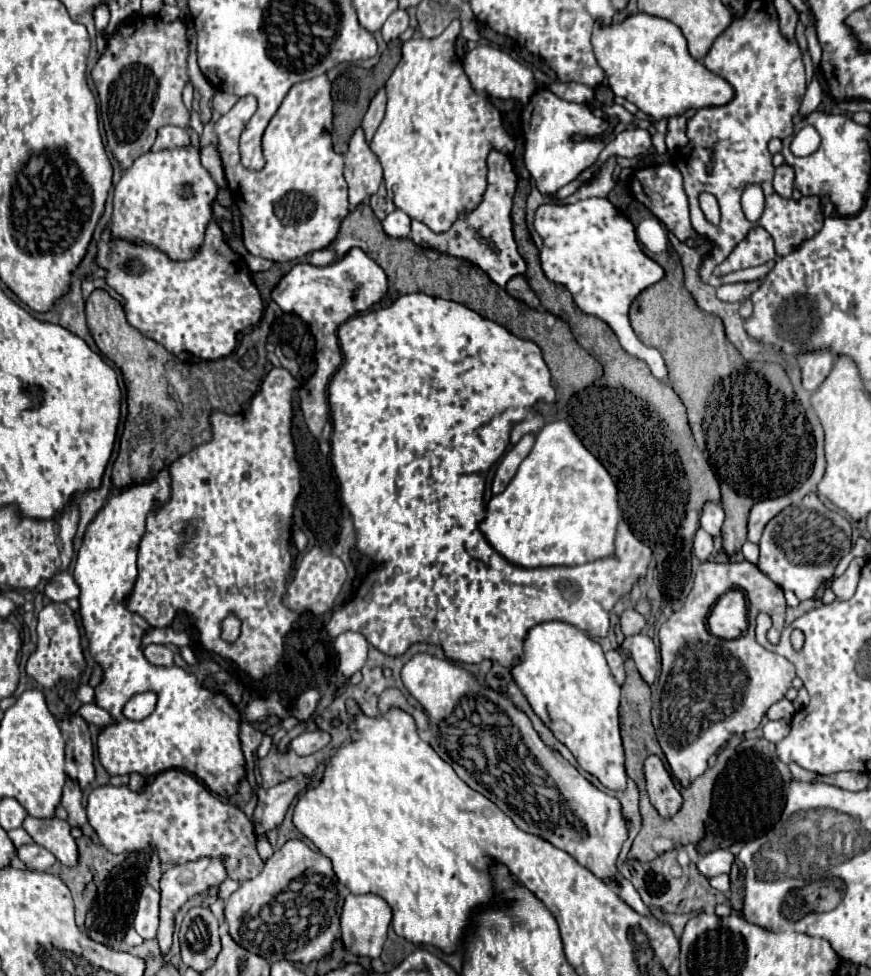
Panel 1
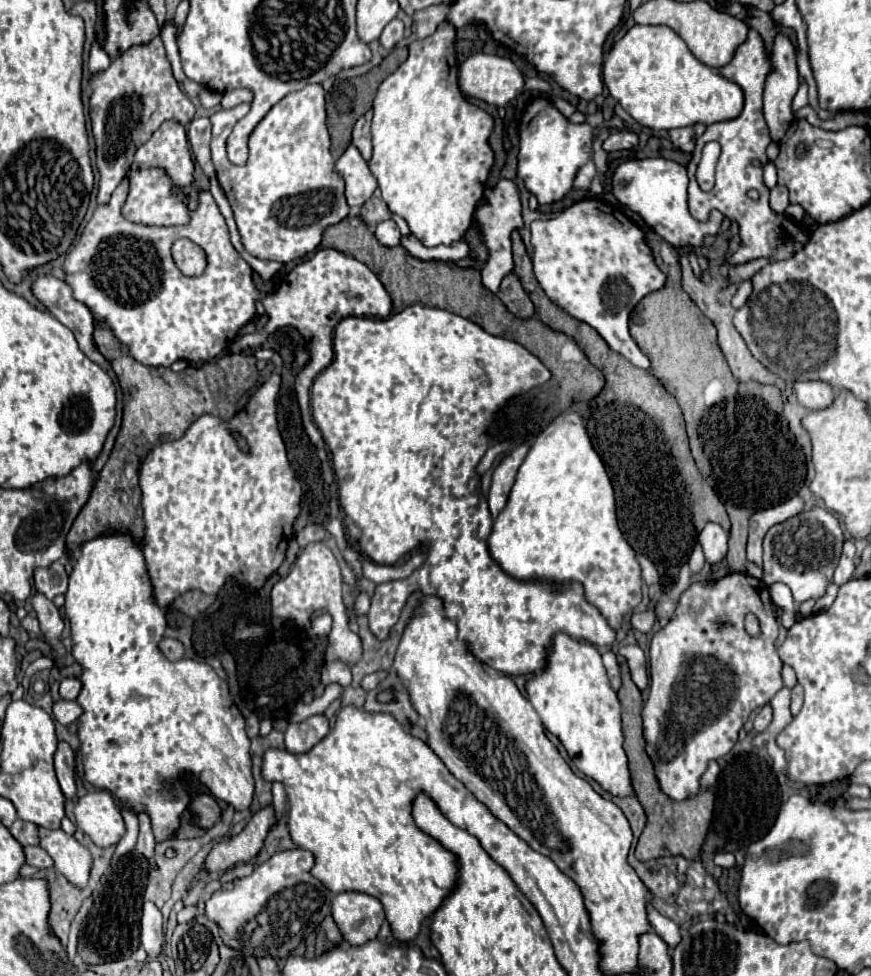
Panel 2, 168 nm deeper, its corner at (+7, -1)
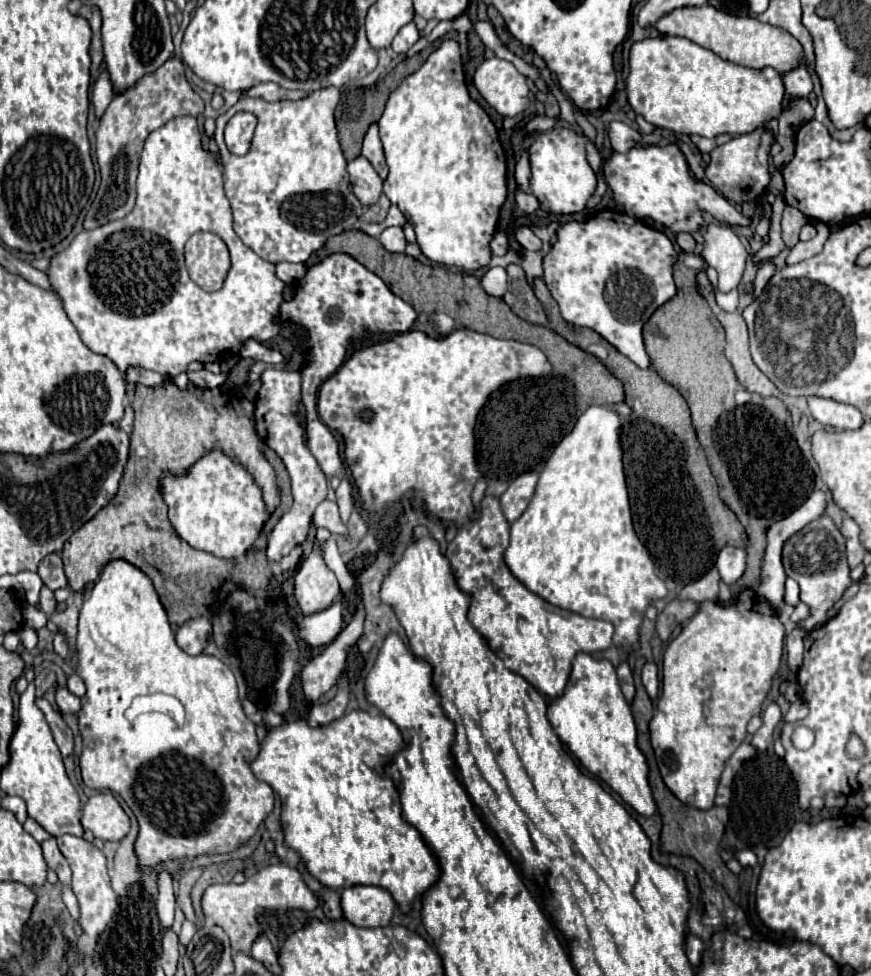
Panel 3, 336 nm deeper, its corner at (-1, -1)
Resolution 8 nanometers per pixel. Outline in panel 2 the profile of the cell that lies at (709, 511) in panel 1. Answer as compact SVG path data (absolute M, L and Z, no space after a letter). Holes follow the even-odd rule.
M708 523L702 529L698 541L700 541L702 551L706 555L706 561L710 565L716 565L716 563L726 559L726 553L728 553L728 533L720 525Z

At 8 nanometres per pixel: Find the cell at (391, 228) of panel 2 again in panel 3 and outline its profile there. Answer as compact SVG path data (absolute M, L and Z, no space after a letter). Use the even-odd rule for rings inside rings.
M388 227L380 235L380 243L386 247L390 253L404 253L406 249L406 237L402 227Z

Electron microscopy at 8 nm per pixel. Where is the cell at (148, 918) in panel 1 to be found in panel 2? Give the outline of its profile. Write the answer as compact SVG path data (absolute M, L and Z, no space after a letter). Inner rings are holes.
M146 901L144 903L144 911L142 911L142 929L140 929L140 943L146 949L150 959L156 959L162 951L162 943L164 943L164 929L162 929L164 921L162 921L162 913L160 909Z

